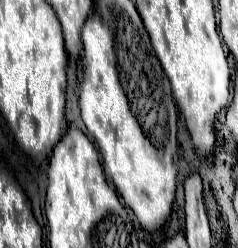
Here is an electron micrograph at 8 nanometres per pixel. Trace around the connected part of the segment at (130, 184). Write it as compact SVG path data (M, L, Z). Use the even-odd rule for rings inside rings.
M90 16L82 28L84 44L84 74L78 84L78 98L82 120L92 134L98 152L102 154L104 174L114 184L124 204L134 212L140 226L148 232L158 230L172 214L176 192L176 166L172 160L164 160L150 140L142 134L138 120L130 112L130 104L120 86L116 70L116 54L108 28L102 18Z

